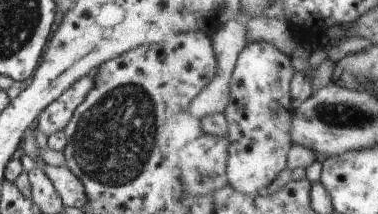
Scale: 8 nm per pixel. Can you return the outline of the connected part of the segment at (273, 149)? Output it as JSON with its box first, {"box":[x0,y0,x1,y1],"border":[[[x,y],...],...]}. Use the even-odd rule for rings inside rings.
{"box":[225,42,296,195],"border":[[[251,42],[240,55],[232,79],[230,105],[225,113],[229,119],[232,141],[229,153],[229,185],[245,194],[257,195],[270,187],[288,167],[288,153],[294,147],[292,118],[294,105],[292,83],[296,67],[292,58],[268,42]]]}

